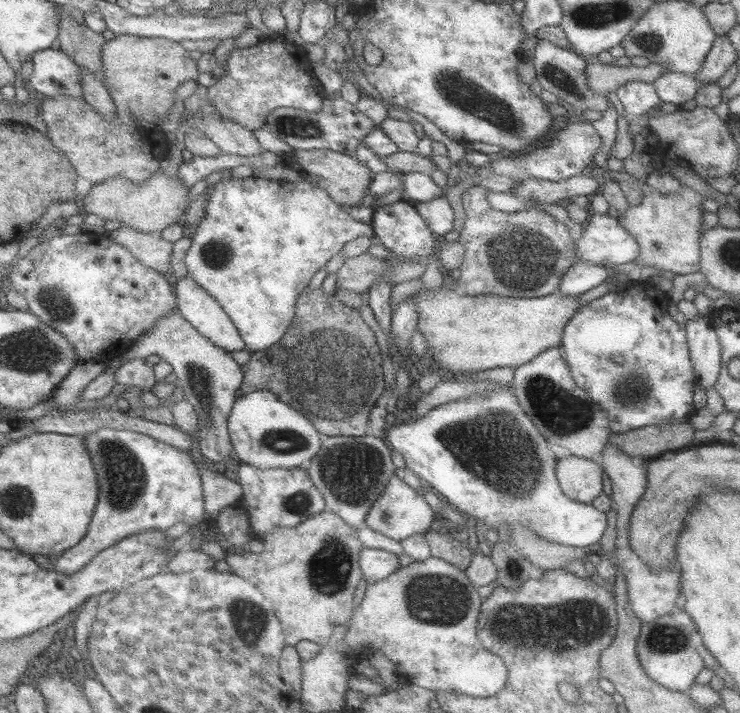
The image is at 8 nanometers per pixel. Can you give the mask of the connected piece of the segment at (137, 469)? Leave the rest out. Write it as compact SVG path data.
M110 426L87 436L86 445L89 445L90 455L94 457L94 465L97 466L98 480L100 480L102 486L102 496L89 534L77 547L67 550L64 556L56 559L56 568L61 574L76 575L94 562L96 556L116 546L121 540L129 536L140 534L146 530L170 530L172 526L176 526L180 522L185 522L190 528L209 520L205 481L199 468L200 463L190 452L142 432L114 429Z

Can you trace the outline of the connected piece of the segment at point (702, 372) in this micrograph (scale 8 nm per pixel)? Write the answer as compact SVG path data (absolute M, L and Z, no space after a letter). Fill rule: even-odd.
M708 316L688 320L685 325L696 383L708 389L715 386L721 369L721 344Z

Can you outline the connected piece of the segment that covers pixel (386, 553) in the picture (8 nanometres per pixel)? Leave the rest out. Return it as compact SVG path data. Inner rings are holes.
M366 547L361 561L366 578L364 588L369 588L372 583L380 582L400 571L403 568L402 558L398 555L389 550Z

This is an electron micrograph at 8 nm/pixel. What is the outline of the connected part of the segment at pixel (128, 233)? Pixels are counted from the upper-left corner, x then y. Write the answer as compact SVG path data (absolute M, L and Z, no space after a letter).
M122 227L106 233L106 236L126 245L148 268L168 276L173 274L175 242L164 239L160 234L138 231L132 227Z

